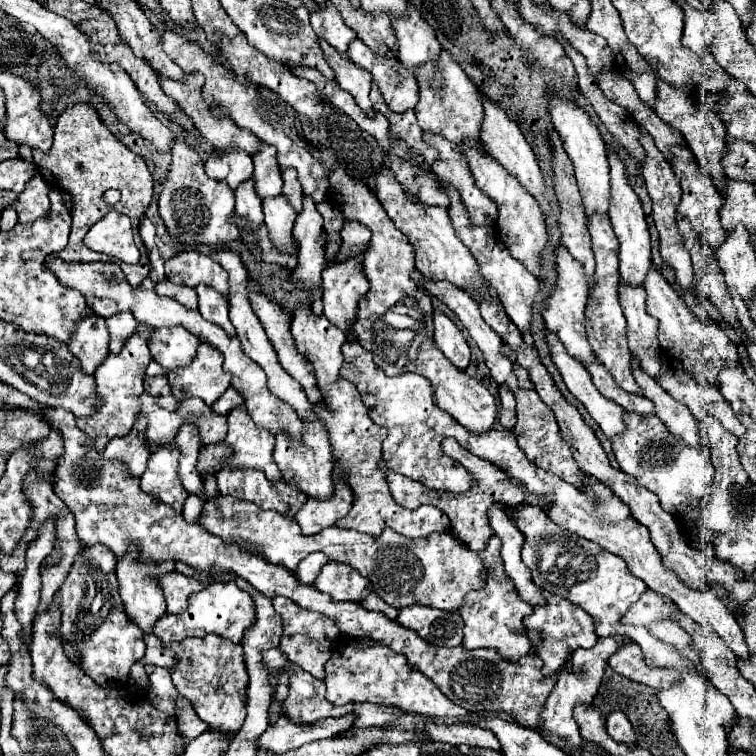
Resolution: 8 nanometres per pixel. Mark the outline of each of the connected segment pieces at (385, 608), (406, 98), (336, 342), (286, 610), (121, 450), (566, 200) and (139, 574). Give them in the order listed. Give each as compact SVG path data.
M371 593L371 597L367 597L367 599L363 599L363 601L361 601L361 605L363 605L365 609L379 611L379 613L387 615L389 619L395 619L395 617L397 617L397 609L395 609L395 607L391 607L391 605L387 605L387 603L377 595L377 593Z
M355 39L349 45L347 57L357 63L357 67L369 71L385 99L385 105L395 113L405 113L409 109L415 109L419 99L419 87L417 81L413 81L411 73L401 65L399 59L385 59L381 55L375 55Z
M301 307L295 311L293 321L291 321L291 335L295 339L297 351L313 365L313 375L317 379L317 389L321 391L323 399L321 403L313 403L313 415L325 425L333 449L333 461L335 467L339 469L341 481L347 483L353 491L353 507L351 511L335 523L339 529L355 529L365 535L381 535L383 529L393 527L397 533L415 539L415 537L425 537L435 531L449 531L451 523L449 517L439 511L433 505L421 505L415 511L403 509L401 505L395 503L387 481L385 473L377 467L377 461L381 459L381 441L385 439L383 427L377 427L373 419L369 419L369 411L361 401L361 395L357 387L353 387L349 381L341 379L339 369L343 363L341 347L347 341L343 331L331 325L323 315L315 317L309 307Z
M275 597L273 607L283 617L283 635L281 635L279 649L285 651L285 657L293 665L299 665L301 669L309 671L311 675L317 675L317 679L323 679L325 677L325 667L323 665L327 663L325 661L327 653L331 651L333 641L339 637L339 629L333 623L333 619L325 617L323 613L313 613L313 611L301 609L293 601L283 599L283 597Z
M139 415L137 423L133 425L133 431L127 437L111 439L103 451L103 457L107 461L121 461L129 467L131 477L141 477L147 467L147 459L151 455L147 443L145 443L145 419Z
M553 131L551 133L551 141L553 141L553 169L555 169L555 195L561 207L561 215L559 215L559 227L563 233L563 245L569 249L569 253L573 255L575 261L579 261L585 269L585 277L589 283L589 295L593 295L593 275L595 275L595 259L593 259L593 251L591 251L591 235L587 229L587 217L585 217L585 207L581 201L581 193L575 181L575 173L573 173L573 165L567 157L567 153L561 147L561 139L559 135Z
M129 549L129 553L121 561L117 561L115 573L117 573L117 579L119 579L119 593L121 593L121 599L123 599L123 605L125 605L125 613L145 633L153 633L157 617L167 613L163 593L157 587L155 579L157 579L157 575L169 573L173 569L175 569L175 563L169 563L169 561L165 561L165 563L139 563L137 551L133 551L133 549Z

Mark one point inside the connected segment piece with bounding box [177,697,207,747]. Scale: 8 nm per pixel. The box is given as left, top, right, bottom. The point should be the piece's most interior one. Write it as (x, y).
(189, 726)

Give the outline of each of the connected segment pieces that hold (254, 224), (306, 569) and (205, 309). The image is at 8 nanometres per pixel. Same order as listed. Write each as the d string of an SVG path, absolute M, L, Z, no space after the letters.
M249 179L247 183L243 183L235 189L235 199L237 199L235 215L241 219L247 219L247 225L251 231L261 227L263 225L263 211L261 211L261 199L255 195L253 179Z
M313 553L313 555L305 557L305 559L299 563L299 567L297 567L297 571L295 571L295 577L299 579L299 583L311 585L311 583L317 579L321 567L323 567L327 561L329 561L329 559L327 559L323 553Z
M201 285L201 287L195 287L195 291L199 295L199 313L207 321L223 327L227 335L235 335L235 327L231 325L229 315L227 315L227 309L229 309L227 299L221 297L221 293L213 291L213 287Z

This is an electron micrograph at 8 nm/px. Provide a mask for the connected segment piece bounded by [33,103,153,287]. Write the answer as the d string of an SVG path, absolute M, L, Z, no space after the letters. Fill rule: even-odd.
M77 103L59 115L57 125L55 125L55 141L53 141L51 149L47 153L33 149L33 163L51 187L67 191L73 199L73 209L71 209L73 227L71 227L69 243L63 251L59 251L57 255L51 255L51 257L57 257L63 261L79 261L79 263L109 261L109 263L113 263L113 259L109 259L107 255L91 251L83 243L83 237L87 235L91 225L97 223L107 213L107 205L101 199L103 191L105 189L121 191L121 201L109 209L125 213L127 217L133 219L133 225L137 229L135 243L141 251L141 261L137 265L127 265L127 263L117 263L117 265L123 269L129 285L139 287L143 283L143 279L149 275L149 253L139 235L139 225L141 225L145 211L153 197L153 177L151 177L145 161L139 155L135 155L133 151L129 151L121 141L117 141L111 135L109 129L103 127L103 123L99 121L97 111L93 107L89 107L85 103Z

